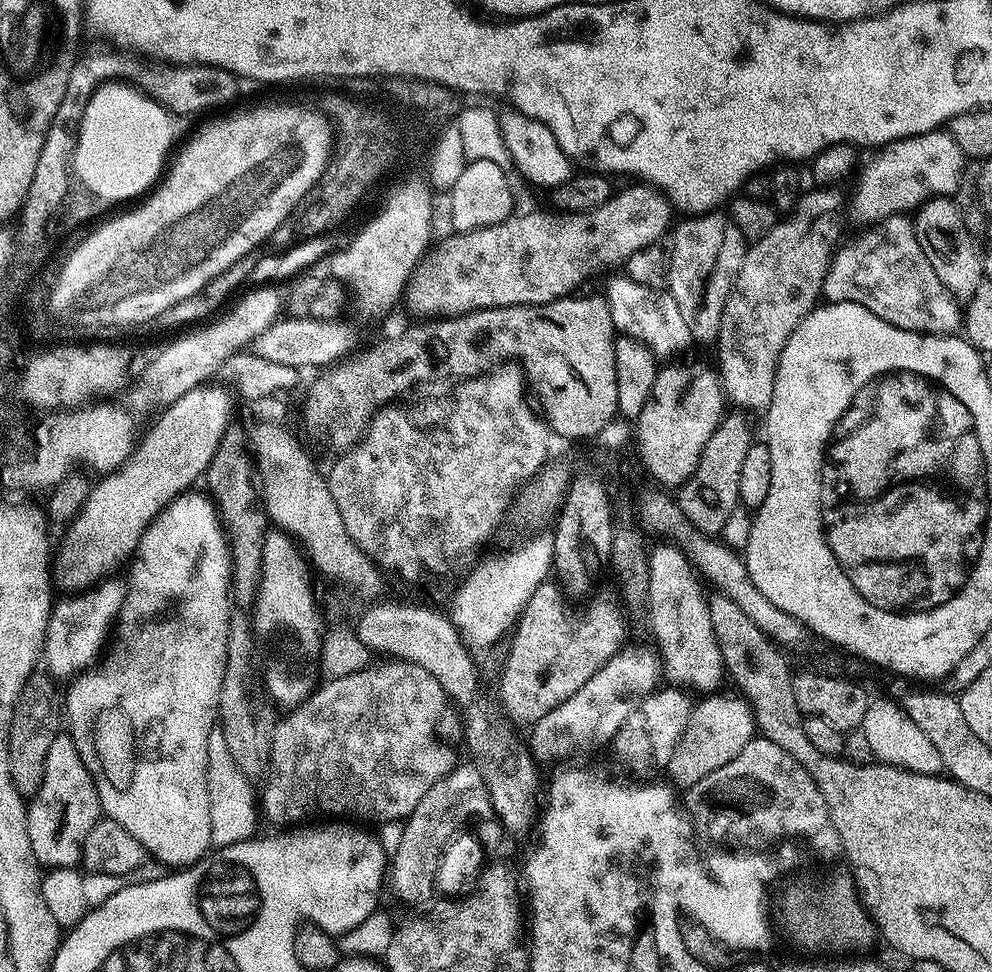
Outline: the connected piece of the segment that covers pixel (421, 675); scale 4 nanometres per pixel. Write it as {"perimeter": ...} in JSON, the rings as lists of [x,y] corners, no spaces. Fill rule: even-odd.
{"perimeter":[[[393,659],[392,664],[373,663],[367,668],[358,670],[354,674],[346,674],[337,680],[329,679],[328,684],[321,683],[316,691],[306,700],[300,701],[288,717],[277,719],[276,729],[273,734],[273,750],[270,758],[269,768],[266,775],[264,788],[264,800],[262,796],[262,812],[268,815],[269,820],[274,824],[288,824],[284,826],[296,826],[307,816],[312,816],[317,812],[320,818],[347,818],[352,822],[369,820],[373,826],[390,824],[401,821],[413,812],[414,808],[422,800],[427,790],[434,786],[444,776],[448,776],[458,763],[455,750],[446,742],[440,742],[436,732],[438,724],[446,708],[445,692],[438,684],[438,679],[427,673],[422,666],[409,664],[402,659]]]}

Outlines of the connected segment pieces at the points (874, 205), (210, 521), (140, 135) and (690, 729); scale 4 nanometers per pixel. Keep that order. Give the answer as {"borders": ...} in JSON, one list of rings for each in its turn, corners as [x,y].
{"borders":[[[[944,130],[895,140],[883,145],[873,156],[876,157],[865,168],[863,165],[859,169],[855,177],[856,189],[852,192],[852,216],[858,223],[864,224],[860,226],[875,226],[890,216],[915,213],[916,209],[927,200],[951,197],[960,187],[960,174],[966,167],[964,153],[960,151],[954,138]]],[[[196,491],[180,493],[156,516],[153,516],[151,524],[140,538],[140,545],[136,547],[127,565],[129,568],[126,591],[120,611],[116,613],[114,635],[99,663],[81,671],[73,679],[77,680],[69,686],[68,696],[66,692],[66,728],[74,746],[78,746],[78,752],[82,754],[82,760],[90,770],[92,781],[96,783],[103,815],[107,819],[118,822],[118,826],[130,830],[130,834],[138,838],[138,842],[142,842],[142,846],[153,861],[161,860],[162,863],[169,864],[169,869],[172,870],[191,866],[197,860],[204,859],[206,853],[213,847],[210,794],[208,793],[208,743],[213,728],[218,724],[217,712],[222,690],[222,674],[226,670],[226,654],[230,639],[228,631],[232,628],[232,600],[228,597],[234,592],[232,549],[228,547],[228,537],[224,534],[224,525],[220,522],[215,504],[203,491],[200,491],[201,493]]],[[[120,82],[101,83],[89,98],[84,115],[78,120],[76,150],[80,153],[80,175],[93,183],[92,188],[100,196],[119,197],[123,202],[129,202],[135,196],[143,197],[161,179],[162,169],[173,151],[177,121],[173,113],[152,97],[145,96],[139,87],[127,88],[124,84],[116,83]]],[[[707,695],[701,699],[704,701],[695,705],[694,717],[676,744],[675,752],[668,763],[667,775],[672,775],[675,782],[681,783],[684,788],[692,787],[706,774],[713,773],[736,758],[742,747],[755,737],[755,720],[747,701],[735,695],[720,695]]]]}

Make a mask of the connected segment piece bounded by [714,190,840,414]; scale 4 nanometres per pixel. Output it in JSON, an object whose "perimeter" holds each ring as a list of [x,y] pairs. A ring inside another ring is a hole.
{"perimeter":[[[836,190],[805,191],[796,203],[793,212],[787,213],[766,238],[755,241],[745,251],[744,261],[738,270],[738,278],[732,284],[730,298],[722,310],[722,322],[714,341],[718,367],[718,379],[724,389],[724,399],[741,413],[767,413],[774,398],[774,378],[778,362],[790,334],[800,325],[801,320],[817,307],[824,291],[824,279],[828,265],[832,262],[836,239],[840,236],[840,196]]]}

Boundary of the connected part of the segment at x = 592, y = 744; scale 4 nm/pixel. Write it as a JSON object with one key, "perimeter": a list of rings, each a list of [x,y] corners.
{"perimeter":[[[631,646],[620,649],[587,680],[585,686],[575,691],[550,714],[531,725],[531,754],[541,765],[564,764],[579,756],[588,756],[599,748],[607,749],[618,734],[622,722],[638,703],[654,692],[662,676],[659,655]]]}

